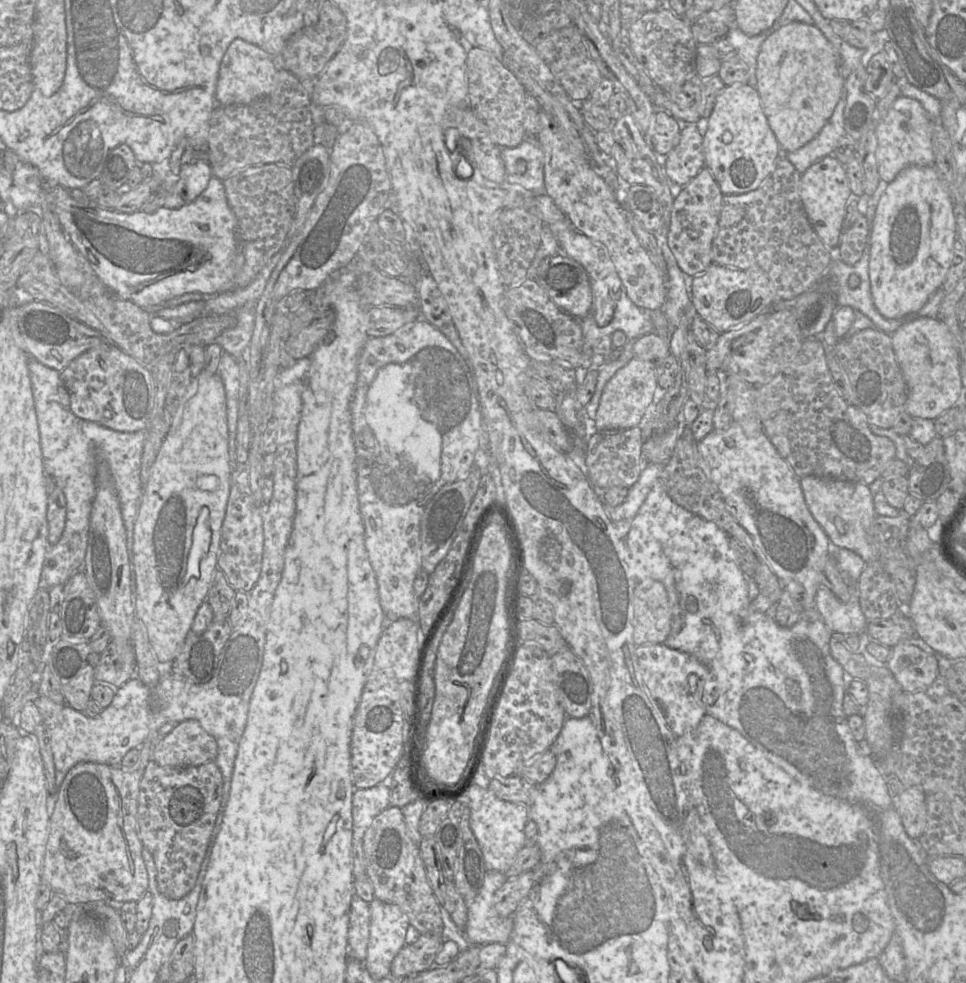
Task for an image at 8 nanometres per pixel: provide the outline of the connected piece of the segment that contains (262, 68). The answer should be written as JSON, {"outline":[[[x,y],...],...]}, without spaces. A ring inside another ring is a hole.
{"outline":[[[236,39],[227,48],[219,67],[215,87],[215,105],[248,104],[274,89],[278,64],[276,60],[255,44]]]}

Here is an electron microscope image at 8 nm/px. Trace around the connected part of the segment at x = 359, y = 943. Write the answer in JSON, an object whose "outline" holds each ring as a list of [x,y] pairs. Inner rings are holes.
{"outline":[[[354,893],[351,899],[348,927],[348,955],[350,959],[364,963],[370,936],[370,923],[370,904]]]}

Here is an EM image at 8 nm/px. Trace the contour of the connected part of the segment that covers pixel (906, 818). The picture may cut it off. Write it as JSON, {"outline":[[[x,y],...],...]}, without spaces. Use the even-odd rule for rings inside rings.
{"outline":[[[917,787],[904,788],[899,794],[893,795],[893,804],[907,835],[918,840],[927,823],[925,793]]]}

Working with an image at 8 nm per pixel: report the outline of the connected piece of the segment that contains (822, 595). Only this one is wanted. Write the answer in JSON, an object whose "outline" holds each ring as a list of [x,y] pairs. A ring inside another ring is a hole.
{"outline":[[[820,585],[816,593],[815,608],[832,633],[860,635],[866,633],[868,622],[861,611],[857,585],[849,588],[849,601],[841,603],[827,587]]]}

